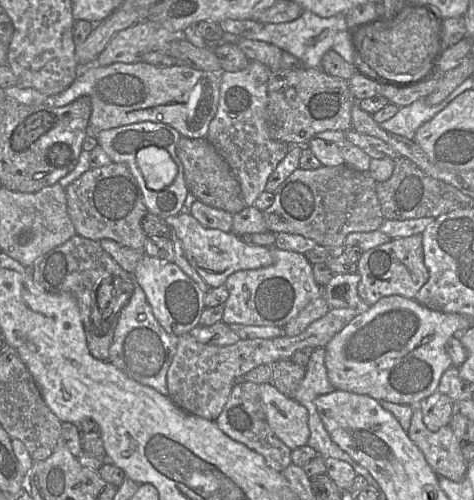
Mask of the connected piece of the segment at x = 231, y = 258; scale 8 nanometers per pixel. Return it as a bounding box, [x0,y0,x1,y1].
[169,210,274,288]

